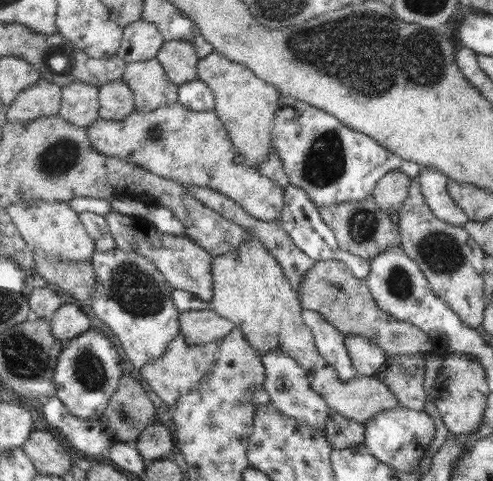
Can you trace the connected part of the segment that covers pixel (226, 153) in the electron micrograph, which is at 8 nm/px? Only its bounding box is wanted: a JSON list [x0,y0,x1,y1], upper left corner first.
[87,102,285,221]

